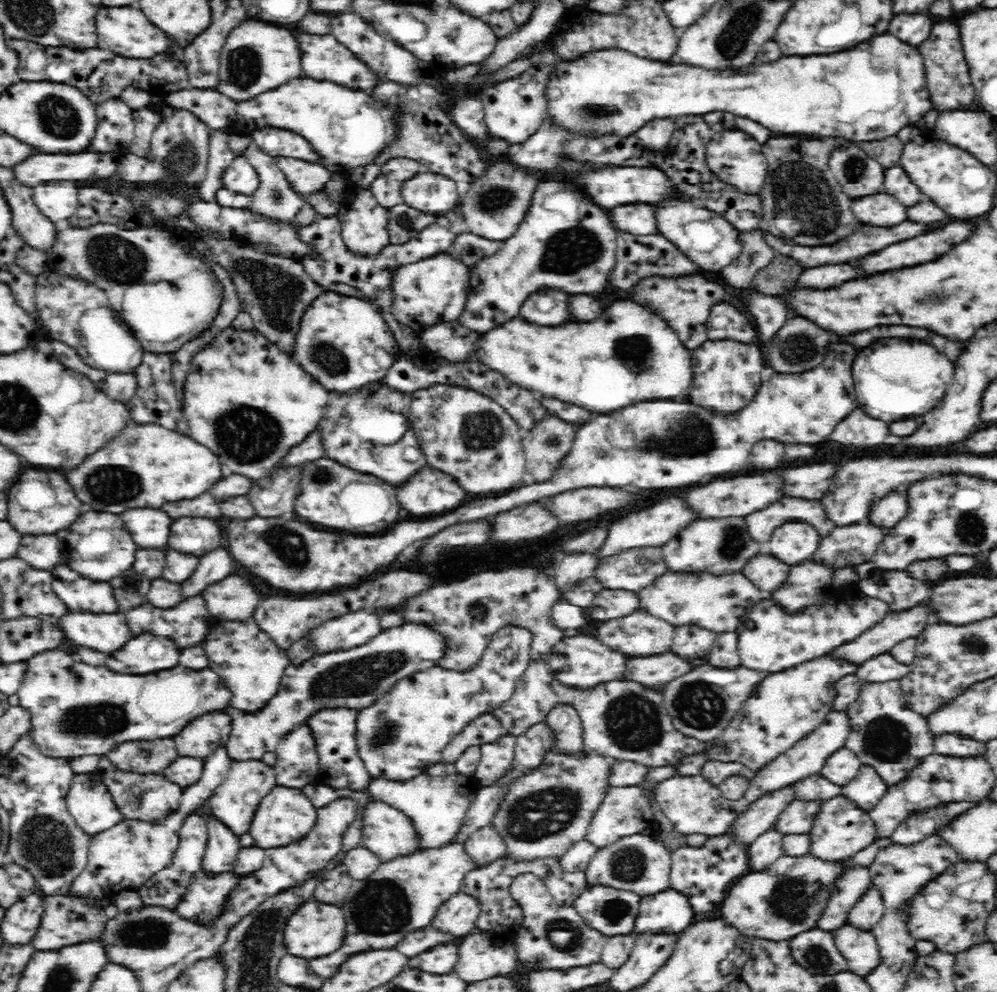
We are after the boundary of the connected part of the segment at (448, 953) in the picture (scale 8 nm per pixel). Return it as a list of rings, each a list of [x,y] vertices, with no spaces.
[[[452,942],[438,944],[432,950],[412,958],[410,968],[428,974],[448,974],[454,971],[454,966],[458,962],[458,952],[457,944]]]

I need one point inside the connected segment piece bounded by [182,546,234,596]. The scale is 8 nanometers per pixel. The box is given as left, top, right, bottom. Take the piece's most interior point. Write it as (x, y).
(215, 565)

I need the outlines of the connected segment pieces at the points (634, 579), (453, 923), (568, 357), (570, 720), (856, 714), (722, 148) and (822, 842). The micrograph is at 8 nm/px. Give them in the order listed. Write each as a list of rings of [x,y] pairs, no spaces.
[[[640,547],[606,558],[604,564],[598,564],[595,568],[594,578],[602,581],[608,590],[640,592],[666,572],[668,565],[664,559],[664,549]]]
[[[461,890],[440,907],[440,918],[432,922],[434,928],[450,932],[459,938],[477,930],[477,921],[483,912],[478,897]]]
[[[630,298],[628,302],[612,304],[598,322],[590,324],[536,326],[522,318],[514,318],[484,334],[478,360],[494,370],[500,370],[504,377],[537,395],[560,398],[592,412],[614,412],[624,406],[654,398],[688,398],[694,384],[692,350],[680,341],[678,334],[660,317],[636,305]]]
[[[572,705],[553,706],[544,721],[554,729],[555,752],[575,753],[584,749],[581,718]]]
[[[898,680],[864,684],[858,700],[847,706],[845,716],[849,724],[845,747],[856,753],[863,765],[874,767],[888,787],[898,784],[924,757],[934,753],[927,717],[912,709]]]
[[[740,130],[719,131],[708,142],[705,159],[709,169],[724,184],[736,188],[738,192],[756,195],[767,182],[768,163],[758,142]]]
[[[842,795],[825,802],[823,812],[817,815],[809,834],[812,842],[810,854],[821,860],[846,860],[879,839],[878,826],[868,812]]]

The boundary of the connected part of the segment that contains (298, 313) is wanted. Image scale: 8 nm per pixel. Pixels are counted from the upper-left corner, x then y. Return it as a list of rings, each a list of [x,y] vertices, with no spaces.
[[[210,236],[208,242],[210,242],[208,244],[210,247],[216,246],[216,254],[212,250],[212,255],[216,256],[214,263],[220,262],[222,267],[230,273],[232,281],[236,283],[236,292],[241,300],[242,311],[250,314],[250,317],[253,318],[257,332],[292,358],[296,352],[296,337],[300,333],[304,314],[309,310],[313,300],[324,293],[324,290],[311,279],[304,267],[294,258],[282,257],[278,254],[269,255],[238,241],[218,240],[218,236],[216,238]]]

